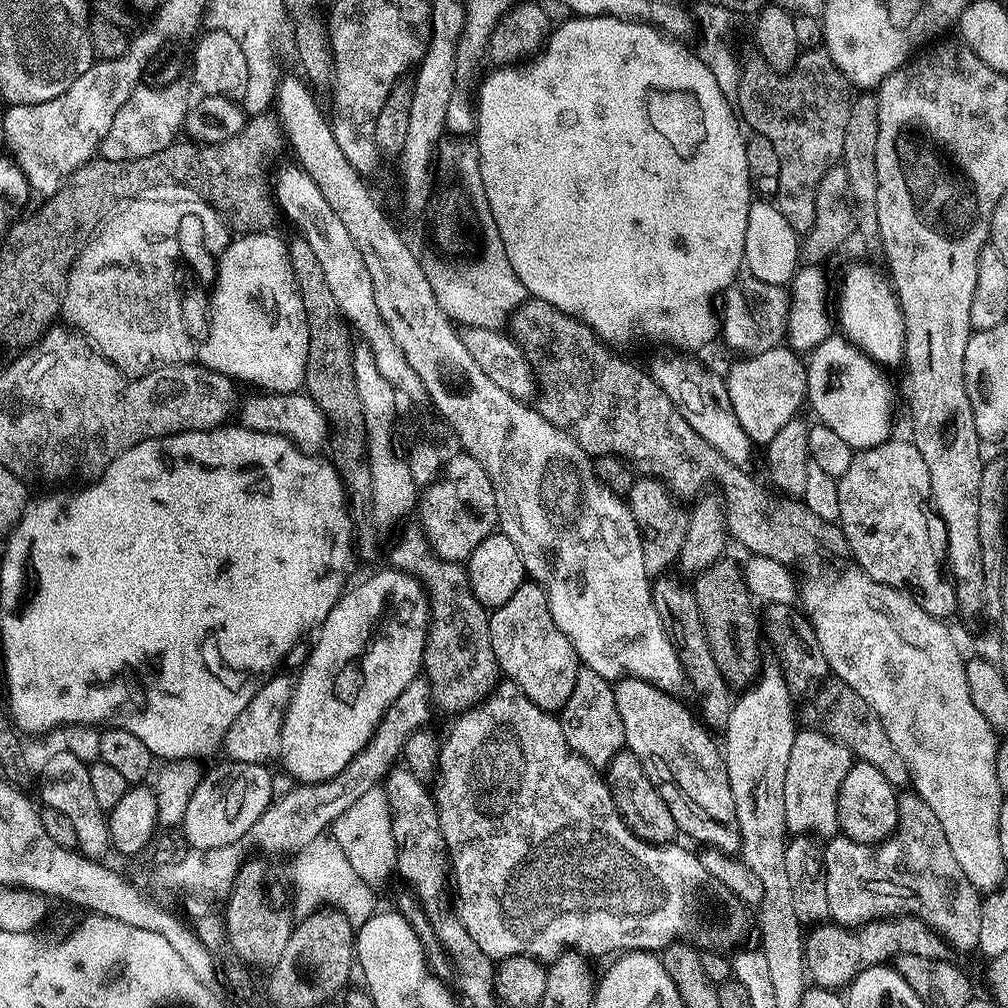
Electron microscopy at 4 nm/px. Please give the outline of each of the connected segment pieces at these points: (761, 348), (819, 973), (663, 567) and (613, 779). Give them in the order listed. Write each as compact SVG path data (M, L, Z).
M751 278L737 279L736 283L726 293L724 308L722 304L722 336L728 339L732 348L742 348L746 354L765 352L777 347L785 339L788 331L788 307L790 292L787 287L770 282L762 282Z
M899 916L886 920L876 920L871 924L863 924L858 928L845 928L835 922L825 922L811 929L810 935L804 941L804 958L806 961L806 972L812 976L817 985L821 988L833 990L843 989L851 984L857 972L872 968L875 964L887 965L895 961L896 957L902 954L918 954L922 958L931 960L943 960L946 956L946 945L939 936L933 932L928 924L922 923L916 916Z
M647 474L633 479L626 497L628 509L634 514L644 539L644 565L649 577L655 578L667 573L668 567L675 565L680 558L682 542L686 542L689 513L679 508L677 497L673 496L654 476Z
M621 750L608 763L606 779L608 787L612 789L616 808L620 811L623 827L628 827L632 836L661 846L667 846L677 839L678 829L674 822L674 814L670 814L670 806L666 806L656 784L646 774L644 764L634 753Z

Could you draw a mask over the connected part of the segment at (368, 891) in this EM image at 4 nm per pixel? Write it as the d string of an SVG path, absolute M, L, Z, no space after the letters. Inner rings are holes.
M321 834L310 842L301 852L295 853L296 860L296 892L294 888L294 912L297 917L303 918L322 908L336 908L344 912L352 923L353 929L361 928L364 923L375 916L378 911L376 905L377 893L372 885L350 866L350 858L342 854L342 846L330 834Z

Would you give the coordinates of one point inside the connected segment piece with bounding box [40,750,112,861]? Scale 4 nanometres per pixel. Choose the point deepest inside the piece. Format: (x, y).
(65, 785)

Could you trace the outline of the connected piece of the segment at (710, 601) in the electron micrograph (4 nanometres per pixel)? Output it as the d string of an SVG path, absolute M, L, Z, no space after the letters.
M721 558L715 560L704 572L695 577L694 591L698 602L698 614L702 614L702 626L706 630L706 642L710 642L710 654L722 670L722 678L733 689L743 690L759 677L760 640L762 644L762 620L758 615L757 601L746 586L739 563Z

